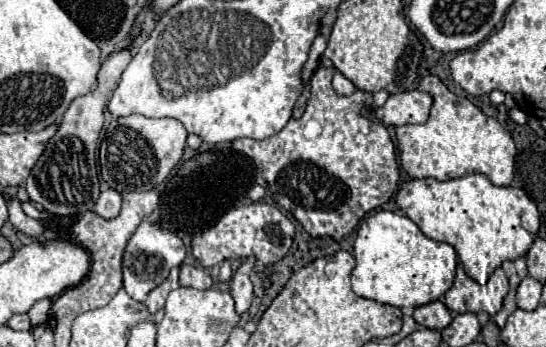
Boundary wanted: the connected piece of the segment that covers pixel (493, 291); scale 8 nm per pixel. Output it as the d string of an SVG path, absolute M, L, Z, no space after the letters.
M459 262L455 282L451 290L445 294L445 306L453 314L487 312L489 316L495 316L501 310L507 292L509 292L509 280L501 268L497 268L491 274L485 286L479 286L463 272L463 266Z

